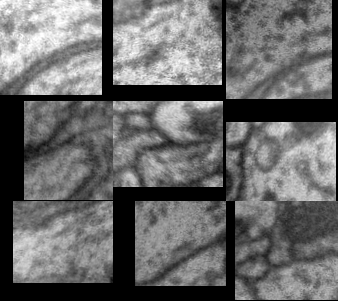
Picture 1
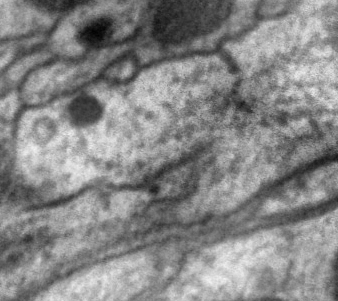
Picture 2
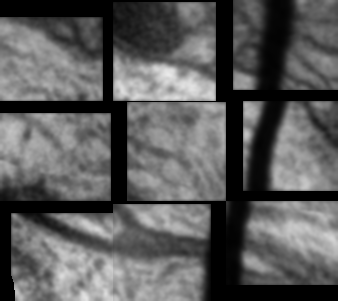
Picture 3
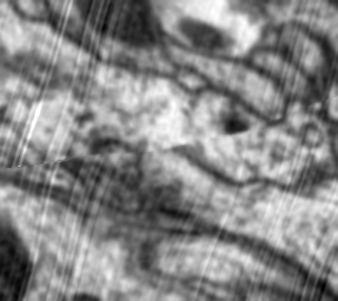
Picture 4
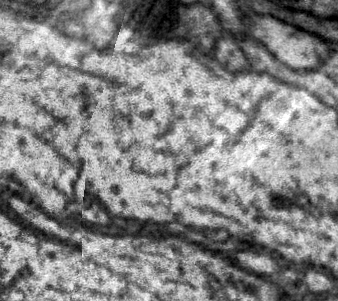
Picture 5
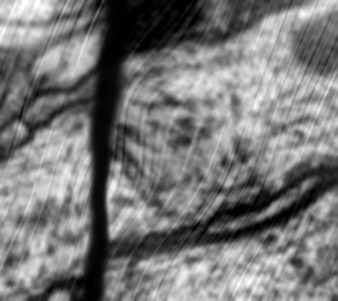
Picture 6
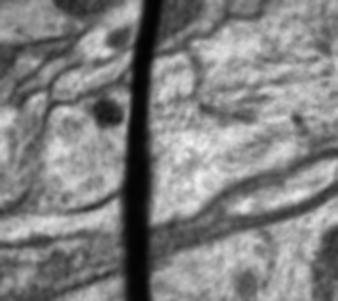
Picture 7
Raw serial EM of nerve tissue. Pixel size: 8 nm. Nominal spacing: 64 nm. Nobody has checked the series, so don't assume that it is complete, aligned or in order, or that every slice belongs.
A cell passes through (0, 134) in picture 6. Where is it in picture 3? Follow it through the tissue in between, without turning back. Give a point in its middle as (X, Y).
(324, 106)

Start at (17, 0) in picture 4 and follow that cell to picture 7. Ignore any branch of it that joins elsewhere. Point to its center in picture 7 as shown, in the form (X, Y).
(245, 4)

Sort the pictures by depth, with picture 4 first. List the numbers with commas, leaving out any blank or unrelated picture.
4, 1, 2, 7, 3, 5, 6

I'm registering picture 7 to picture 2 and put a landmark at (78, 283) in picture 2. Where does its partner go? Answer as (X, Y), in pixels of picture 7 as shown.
(113, 286)

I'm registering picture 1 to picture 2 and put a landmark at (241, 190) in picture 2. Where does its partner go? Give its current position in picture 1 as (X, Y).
(238, 91)

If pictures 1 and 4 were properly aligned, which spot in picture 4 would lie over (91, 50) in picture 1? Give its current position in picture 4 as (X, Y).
(250, 245)

